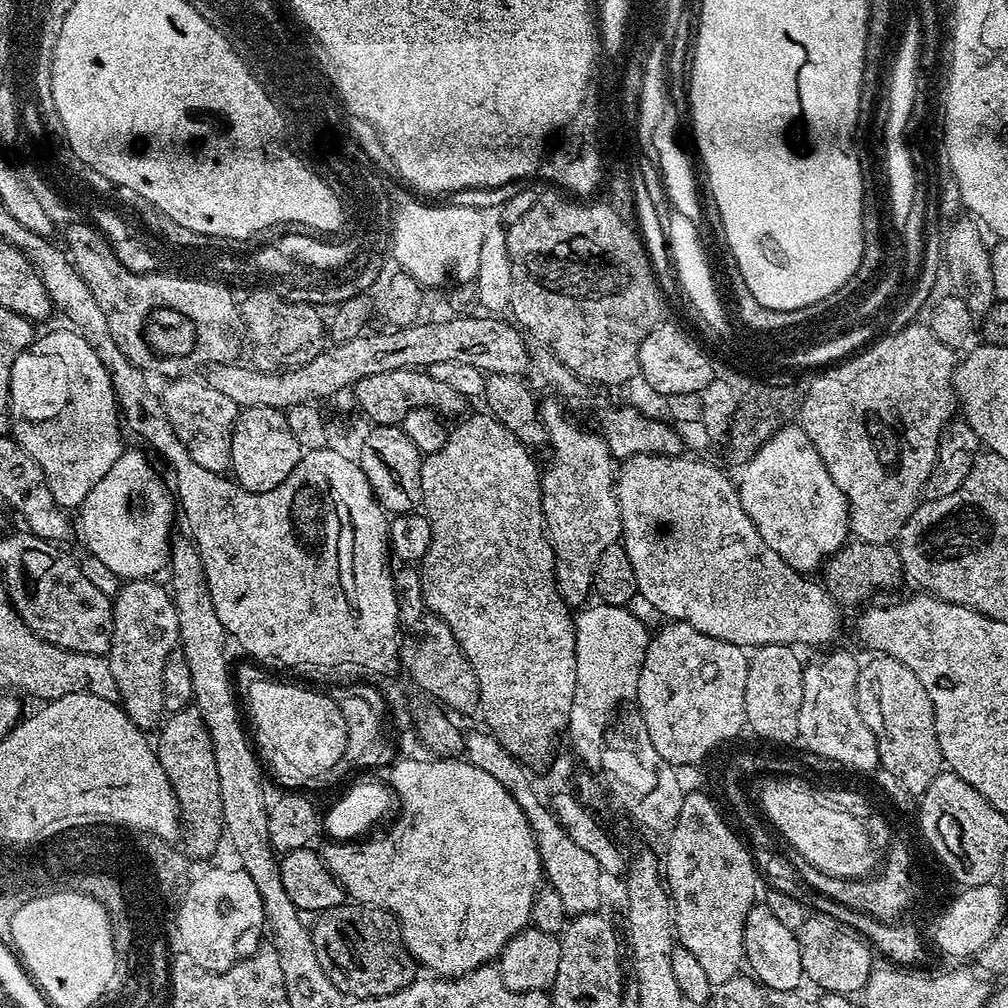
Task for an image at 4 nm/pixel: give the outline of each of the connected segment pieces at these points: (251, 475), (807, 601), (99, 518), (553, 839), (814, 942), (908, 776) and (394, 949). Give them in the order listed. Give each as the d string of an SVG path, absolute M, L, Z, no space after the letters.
M245 408L237 415L232 431L231 475L236 483L251 492L274 490L298 466L302 449L294 442L284 412L279 408Z
M644 453L642 455L634 455L627 457L621 464L623 464L621 470L619 467L617 481L616 481L616 497L620 503L620 513L622 514L622 526L624 531L622 533L622 543L626 554L630 554L630 566L634 566L634 578L636 579L636 590L639 596L639 599L642 601L645 600L652 608L657 608L662 615L668 616L669 621L679 622L681 624L689 624L694 626L694 630L702 630L702 634L710 634L710 638L718 638L722 642L730 642L734 646L745 650L755 650L761 648L762 646L770 646L771 644L791 644L793 646L801 646L800 644L828 644L836 635L840 632L840 613L841 609L838 607L836 601L833 600L830 593L827 592L823 583L817 582L816 584L803 572L797 572L795 569L790 567L777 553L774 552L763 541L762 535L758 532L758 527L751 521L751 518L746 514L746 510L743 509L743 504L740 501L739 494L737 492L737 485L733 482L733 479L730 480L718 467L704 462L702 460L694 460L692 458L682 458L683 455L677 454L675 456L667 456L664 453Z
M124 450L118 462L110 466L106 478L90 490L89 496L79 506L78 528L84 531L90 555L110 566L121 581L143 580L155 577L155 572L163 568L165 571L169 563L170 545L174 539L172 508L174 512L169 489L168 492L164 489L151 462L140 452Z
M483 729L465 733L464 749L468 762L478 766L480 770L486 770L492 778L497 779L506 790L509 790L511 797L518 802L518 806L522 807L528 824L535 834L541 869L549 885L560 893L564 911L570 916L597 911L601 907L600 900L602 898L601 868L594 856L574 843L550 808L541 802L528 778L529 773L524 765L506 751L496 736Z
M823 914L815 915L809 915L798 929L805 977L825 993L859 993L874 967L873 949L842 922Z
M882 655L872 659L876 660L865 663L858 674L858 714L862 714L862 722L866 722L874 734L880 755L880 768L888 771L895 783L919 798L942 771L930 694L926 694L926 686L922 686L918 677L902 662Z
M345 902L319 913L310 931L326 978L330 978L345 997L369 1000L394 994L418 978L418 965L404 945L400 923L384 908Z

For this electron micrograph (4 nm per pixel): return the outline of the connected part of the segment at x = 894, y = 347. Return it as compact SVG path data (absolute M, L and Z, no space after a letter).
M911 322L906 324L904 327L897 328L895 330L889 331L887 334L881 335L879 339L877 339L875 342L869 343L867 347L865 347L863 350L857 351L855 355L851 357L850 361L852 361L852 364L848 364L849 362L844 362L841 363L839 366L832 366L829 367L827 370L824 370L829 370L829 372L824 372L821 374L821 376L819 376L819 374L813 375L812 384L809 387L809 392L806 394L806 402L802 402L802 424L807 424L808 432L811 433L813 440L815 440L815 448L819 449L819 452L824 453L824 458L829 464L830 477L833 478L834 482L838 486L838 489L840 489L842 494L844 494L846 499L848 499L848 522L850 525L851 535L855 537L855 539L865 540L866 543L891 544L893 543L893 541L897 539L897 537L899 537L900 531L902 530L902 526L906 523L906 521L908 521L908 519L910 518L910 514L914 514L914 510L916 509L917 504L921 503L922 493L924 491L924 483L926 483L926 481L928 480L929 474L932 473L932 467L934 467L934 465L936 464L936 449L940 447L940 433L944 431L945 424L947 424L949 420L953 419L955 412L952 411L957 411L958 408L956 385L954 383L956 379L956 366L958 363L958 356L956 356L957 353L953 351L953 349L947 348L945 344L943 344L942 342L938 342L938 338L934 338L934 334L928 328L927 323L918 323L919 322Z

